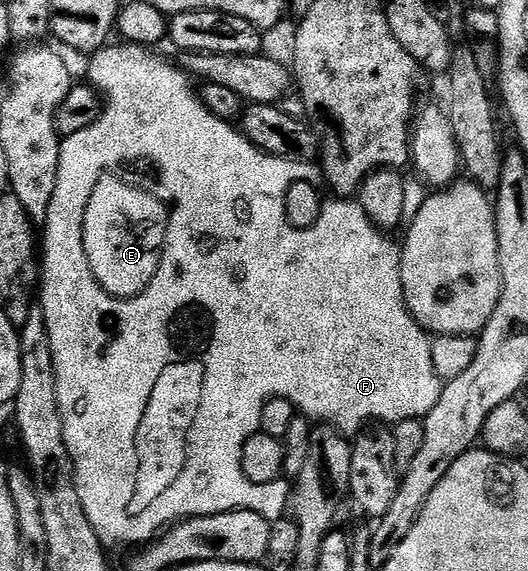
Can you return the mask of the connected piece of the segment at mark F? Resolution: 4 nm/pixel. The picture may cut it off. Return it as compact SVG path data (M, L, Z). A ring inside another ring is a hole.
M125 43L124 48L112 48L113 46L105 46L91 57L92 65L88 68L87 83L91 84L101 97L106 101L103 105L100 116L90 126L86 126L86 130L78 130L78 134L63 137L60 146L60 157L58 158L58 168L56 170L56 181L54 182L54 190L50 198L49 206L45 211L42 221L44 227L44 236L42 232L42 271L38 276L38 300L40 296L39 311L43 313L45 330L48 333L48 346L52 354L52 375L55 377L55 401L59 408L59 417L61 422L61 430L64 431L64 445L68 451L68 461L72 463L72 479L76 482L76 490L78 498L82 504L82 510L86 510L86 518L90 518L90 526L94 526L94 530L98 534L100 543L105 546L111 544L136 544L135 546L143 546L150 540L156 539L157 535L169 526L181 521L189 520L191 516L209 516L210 514L222 514L223 512L237 512L238 510L250 510L254 514L262 514L262 518L266 518L269 522L285 519L286 513L290 508L290 488L283 479L274 481L273 484L255 484L250 482L250 478L246 478L246 474L242 474L240 469L240 451L246 442L246 438L250 438L255 432L260 431L260 411L265 400L271 400L277 396L286 402L292 404L293 409L301 417L307 418L312 422L323 422L327 427L336 429L341 434L356 434L361 431L360 428L367 420L381 420L384 424L395 426L401 424L404 420L423 421L430 410L434 410L434 406L440 397L440 389L442 382L438 378L438 374L434 370L434 364L430 358L429 333L425 332L419 324L416 323L414 317L408 313L408 307L404 305L404 291L400 285L400 257L398 255L397 245L392 245L387 240L385 233L377 229L376 225L370 223L368 216L360 209L359 203L352 198L332 198L332 201L325 203L320 209L320 216L308 228L291 228L288 220L284 216L284 195L286 190L292 185L294 173L292 173L291 159L283 156L271 156L262 151L261 148L254 147L238 131L229 121L221 120L215 116L212 111L204 105L203 99L192 89L193 81L179 67L167 64L164 60L159 60L155 56L155 51L149 50L147 47L139 44ZM135 160L145 160L148 164L156 167L156 188L161 200L168 208L168 227L164 229L164 246L160 250L160 265L154 274L154 278L146 286L144 292L132 297L130 300L118 300L114 296L108 295L100 288L99 282L92 276L90 270L90 262L84 253L84 243L80 237L80 227L84 224L84 211L88 205L90 194L94 190L98 174L107 173L115 164L132 164Z

